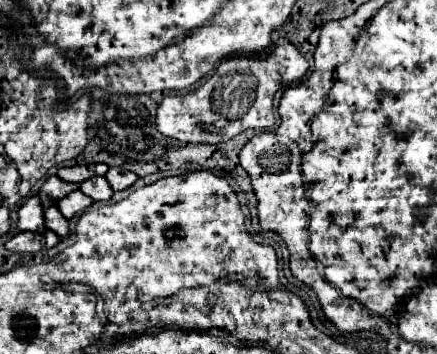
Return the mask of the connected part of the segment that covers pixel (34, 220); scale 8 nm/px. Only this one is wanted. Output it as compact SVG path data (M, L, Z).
M33 195L27 199L27 203L19 209L19 221L17 221L17 227L21 231L33 231L33 233L43 233L47 227L45 227L45 221L43 221L43 205L41 205L41 199L39 195Z

